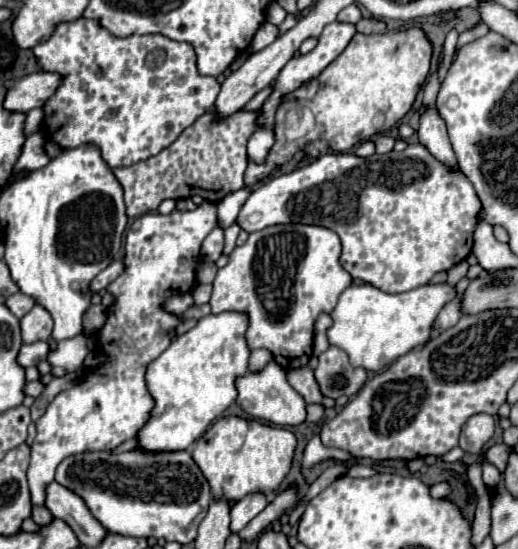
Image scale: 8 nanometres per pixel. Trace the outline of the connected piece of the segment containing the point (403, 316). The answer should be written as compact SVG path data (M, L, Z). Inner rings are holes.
M447 282L423 284L401 294L387 294L369 284L349 286L339 296L339 302L331 312L333 324L327 330L329 344L345 350L353 366L365 368L369 372L379 372L399 356L427 342L439 310L455 296L455 288Z

